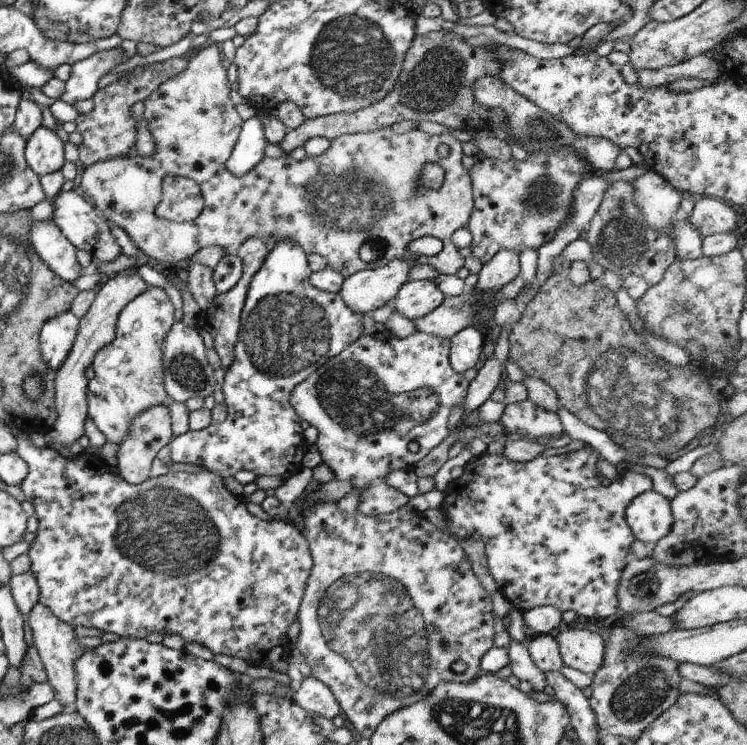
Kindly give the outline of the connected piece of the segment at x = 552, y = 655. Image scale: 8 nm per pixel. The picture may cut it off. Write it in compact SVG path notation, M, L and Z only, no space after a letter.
M528 635L523 646L542 673L558 671L563 666L556 640L551 635Z

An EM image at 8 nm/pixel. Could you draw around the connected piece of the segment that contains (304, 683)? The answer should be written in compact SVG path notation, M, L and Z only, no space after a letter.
M304 678L293 688L291 701L307 714L315 713L326 719L341 715L339 706L331 692L321 683L312 678Z

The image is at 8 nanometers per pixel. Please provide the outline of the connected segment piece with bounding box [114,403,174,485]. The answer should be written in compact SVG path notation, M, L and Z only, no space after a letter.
M159 404L147 408L134 417L128 425L127 436L120 441L117 448L117 465L114 471L120 478L131 485L137 485L149 478L151 462L157 452L174 437L172 434L168 404Z

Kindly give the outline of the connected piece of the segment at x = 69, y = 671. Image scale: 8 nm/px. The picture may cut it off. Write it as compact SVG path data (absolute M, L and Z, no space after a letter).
M39 602L33 604L33 608L25 616L25 619L31 628L33 647L43 664L46 682L55 694L54 700L63 706L63 710L71 710L76 696L75 660L86 651L86 648L75 642L77 639L73 634L75 626L61 622L47 609L47 606L43 606Z

